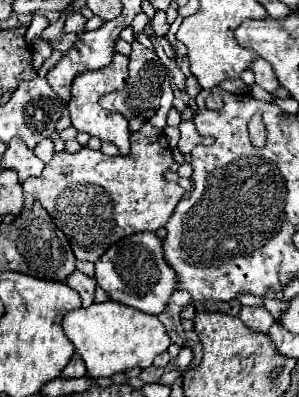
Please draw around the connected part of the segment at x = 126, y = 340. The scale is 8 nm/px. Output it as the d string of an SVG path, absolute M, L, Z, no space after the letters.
M112 300L68 312L62 320L62 328L68 330L64 334L74 344L76 354L84 360L86 370L92 378L114 376L116 372L130 368L148 368L152 366L152 360L160 352L166 352L170 346L166 328L156 316Z

